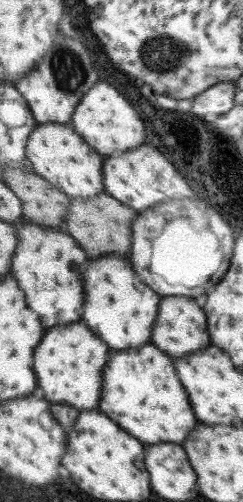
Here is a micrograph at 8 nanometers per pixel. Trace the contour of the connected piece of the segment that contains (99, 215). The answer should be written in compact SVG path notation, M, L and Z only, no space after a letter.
M107 192L99 194L97 198L89 198L89 200L72 198L66 219L66 230L83 247L83 250L88 252L89 259L97 260L109 254L129 257L134 238L133 224L136 222L137 215L135 208L123 204L121 200L117 200Z

